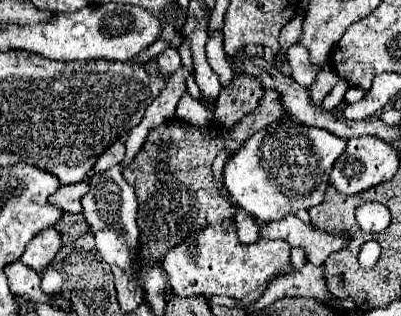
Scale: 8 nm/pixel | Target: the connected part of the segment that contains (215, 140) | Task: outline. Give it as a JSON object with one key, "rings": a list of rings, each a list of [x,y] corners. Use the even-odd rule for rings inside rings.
{"rings":[[[266,90],[256,112],[244,116],[232,132],[222,130],[212,122],[210,136],[196,130],[186,120],[166,120],[164,124],[150,130],[142,150],[136,154],[134,162],[124,168],[124,178],[132,184],[138,198],[138,228],[140,228],[140,252],[144,256],[152,256],[160,260],[170,248],[180,244],[190,232],[206,228],[208,224],[218,224],[224,218],[236,214],[236,208],[230,206],[226,198],[222,198],[216,190],[212,178],[212,160],[222,148],[228,148],[232,154],[248,136],[266,128],[268,122],[286,116],[278,94],[274,90]]]}

